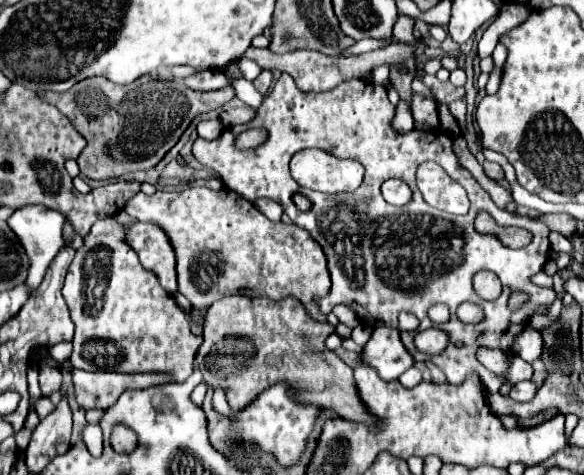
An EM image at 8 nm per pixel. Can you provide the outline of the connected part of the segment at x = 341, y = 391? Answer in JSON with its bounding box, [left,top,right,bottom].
[196,295,374,423]

